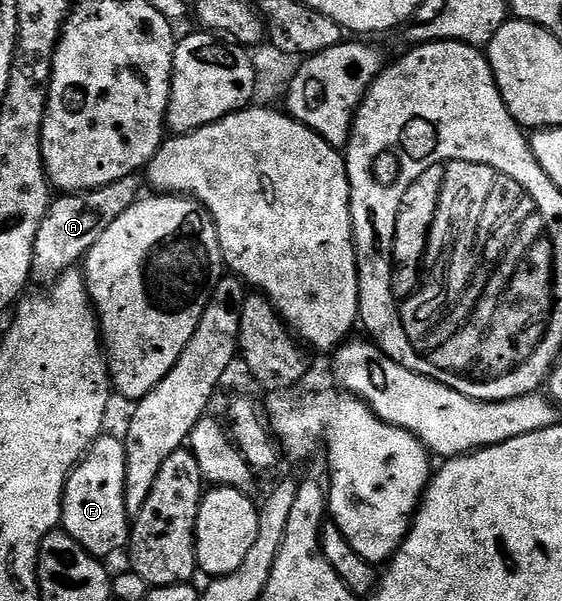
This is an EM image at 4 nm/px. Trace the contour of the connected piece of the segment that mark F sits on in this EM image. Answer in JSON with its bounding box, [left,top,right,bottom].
[61,435,129,559]

